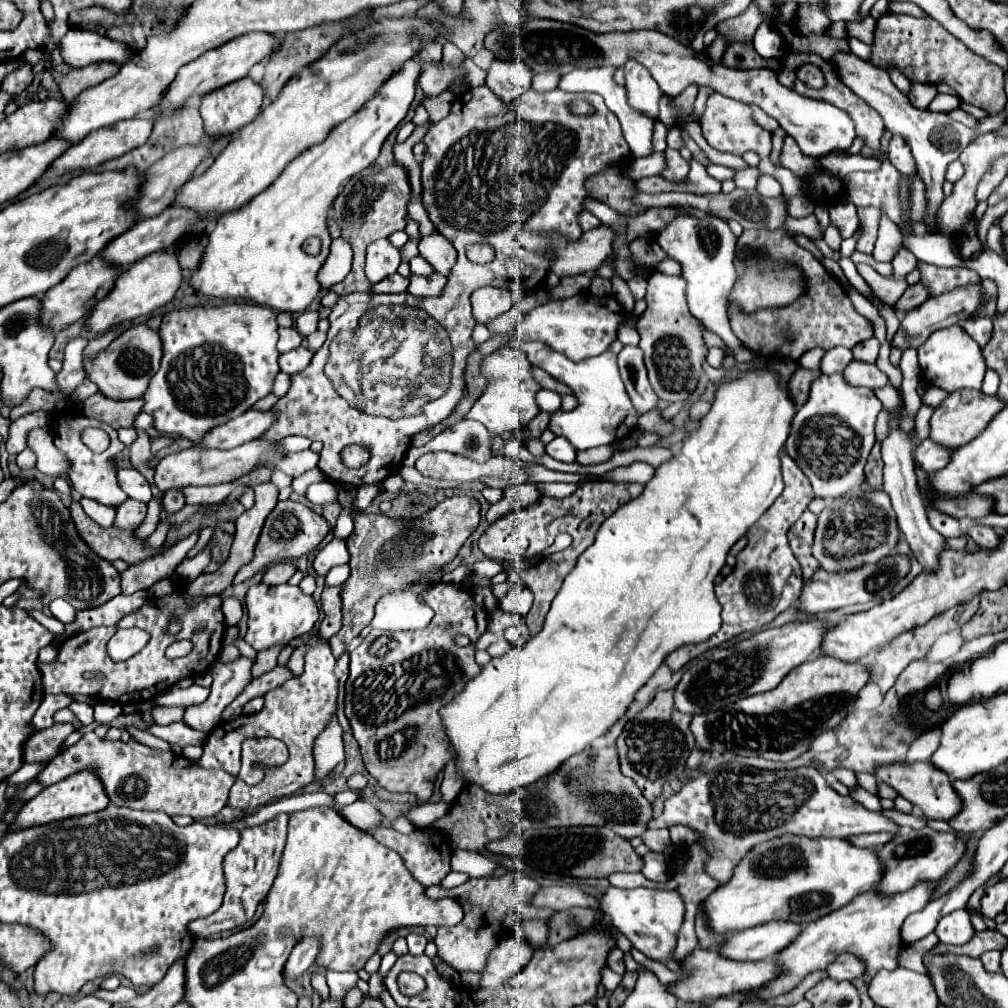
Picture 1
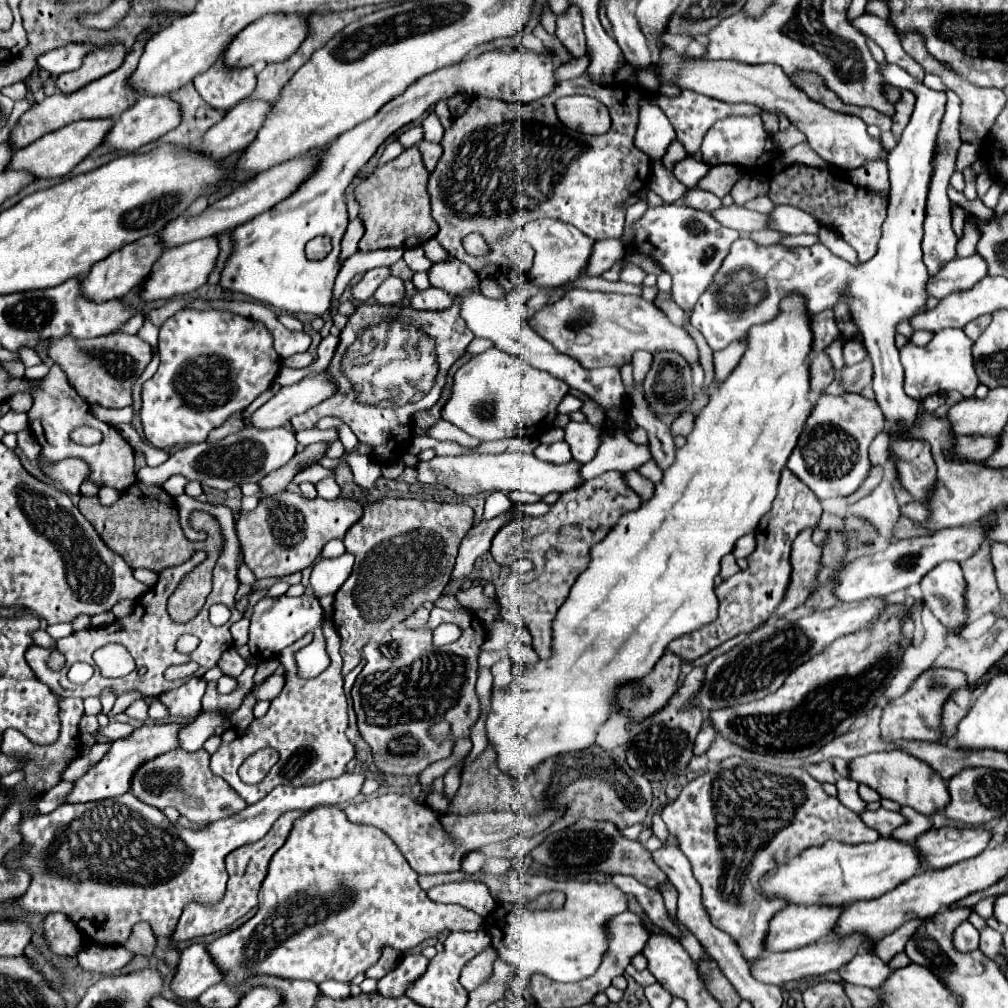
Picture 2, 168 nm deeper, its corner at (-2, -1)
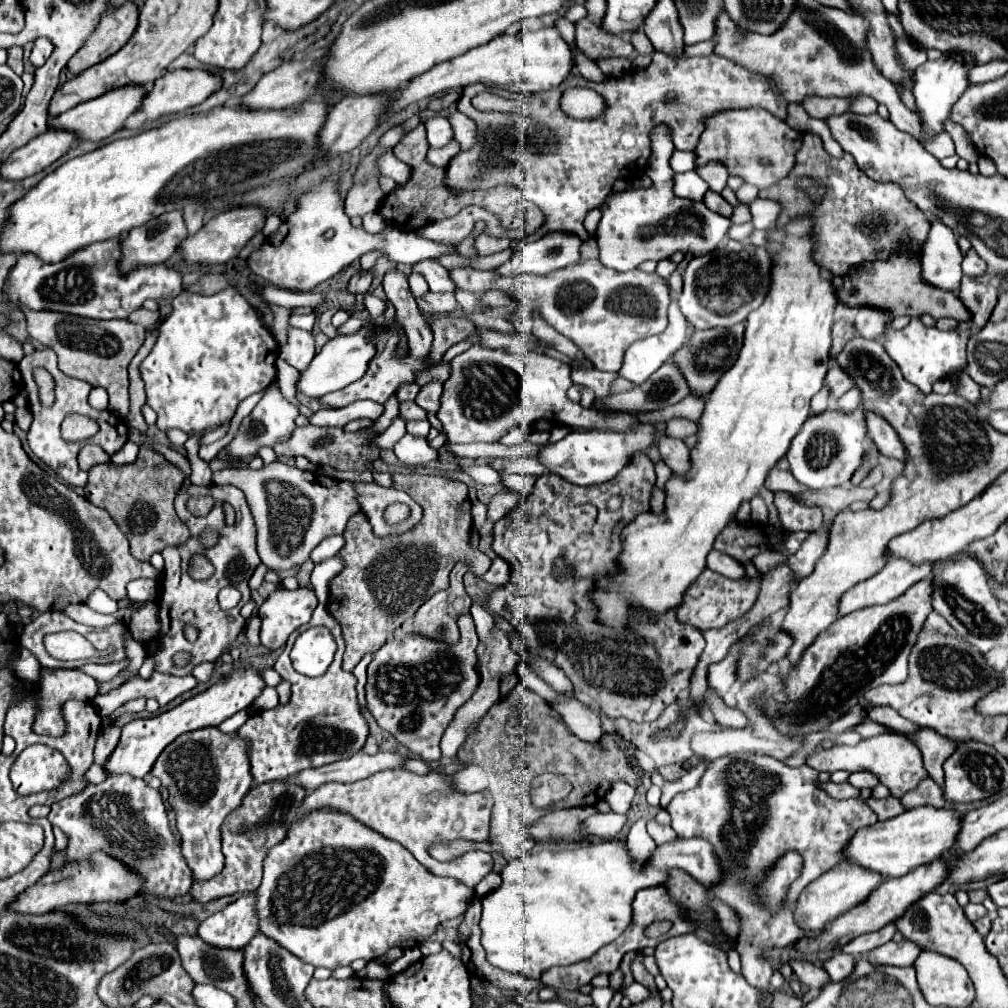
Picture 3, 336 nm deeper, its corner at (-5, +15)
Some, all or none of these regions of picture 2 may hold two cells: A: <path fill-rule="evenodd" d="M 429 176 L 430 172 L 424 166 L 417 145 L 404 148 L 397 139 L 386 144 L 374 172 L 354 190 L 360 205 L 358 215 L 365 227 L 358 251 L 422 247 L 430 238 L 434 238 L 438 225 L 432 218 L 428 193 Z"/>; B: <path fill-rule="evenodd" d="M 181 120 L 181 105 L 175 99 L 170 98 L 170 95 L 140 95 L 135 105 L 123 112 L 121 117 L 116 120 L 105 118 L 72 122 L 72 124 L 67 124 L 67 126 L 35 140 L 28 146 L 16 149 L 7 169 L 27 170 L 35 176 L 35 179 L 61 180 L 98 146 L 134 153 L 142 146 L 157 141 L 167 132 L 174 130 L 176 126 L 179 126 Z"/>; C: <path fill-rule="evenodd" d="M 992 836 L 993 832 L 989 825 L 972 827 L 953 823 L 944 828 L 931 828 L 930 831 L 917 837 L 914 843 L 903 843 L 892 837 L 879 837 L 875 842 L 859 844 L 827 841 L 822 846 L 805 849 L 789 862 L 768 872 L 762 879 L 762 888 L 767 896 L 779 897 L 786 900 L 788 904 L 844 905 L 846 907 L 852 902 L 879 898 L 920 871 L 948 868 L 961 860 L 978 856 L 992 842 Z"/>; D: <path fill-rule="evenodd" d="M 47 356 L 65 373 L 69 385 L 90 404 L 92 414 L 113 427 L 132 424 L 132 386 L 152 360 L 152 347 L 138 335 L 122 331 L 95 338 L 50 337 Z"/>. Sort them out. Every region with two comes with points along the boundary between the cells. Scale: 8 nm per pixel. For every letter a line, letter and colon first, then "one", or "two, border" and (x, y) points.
A: two, border (405, 148), (395, 157), (378, 166)
B: two, border (115, 120), (113, 126), (106, 133), (102, 145)
C: two, border (914, 843), (920, 856), (921, 870)
D: two, border (90, 405), (100, 404), (108, 408), (121, 408), (126, 405), (130, 407)

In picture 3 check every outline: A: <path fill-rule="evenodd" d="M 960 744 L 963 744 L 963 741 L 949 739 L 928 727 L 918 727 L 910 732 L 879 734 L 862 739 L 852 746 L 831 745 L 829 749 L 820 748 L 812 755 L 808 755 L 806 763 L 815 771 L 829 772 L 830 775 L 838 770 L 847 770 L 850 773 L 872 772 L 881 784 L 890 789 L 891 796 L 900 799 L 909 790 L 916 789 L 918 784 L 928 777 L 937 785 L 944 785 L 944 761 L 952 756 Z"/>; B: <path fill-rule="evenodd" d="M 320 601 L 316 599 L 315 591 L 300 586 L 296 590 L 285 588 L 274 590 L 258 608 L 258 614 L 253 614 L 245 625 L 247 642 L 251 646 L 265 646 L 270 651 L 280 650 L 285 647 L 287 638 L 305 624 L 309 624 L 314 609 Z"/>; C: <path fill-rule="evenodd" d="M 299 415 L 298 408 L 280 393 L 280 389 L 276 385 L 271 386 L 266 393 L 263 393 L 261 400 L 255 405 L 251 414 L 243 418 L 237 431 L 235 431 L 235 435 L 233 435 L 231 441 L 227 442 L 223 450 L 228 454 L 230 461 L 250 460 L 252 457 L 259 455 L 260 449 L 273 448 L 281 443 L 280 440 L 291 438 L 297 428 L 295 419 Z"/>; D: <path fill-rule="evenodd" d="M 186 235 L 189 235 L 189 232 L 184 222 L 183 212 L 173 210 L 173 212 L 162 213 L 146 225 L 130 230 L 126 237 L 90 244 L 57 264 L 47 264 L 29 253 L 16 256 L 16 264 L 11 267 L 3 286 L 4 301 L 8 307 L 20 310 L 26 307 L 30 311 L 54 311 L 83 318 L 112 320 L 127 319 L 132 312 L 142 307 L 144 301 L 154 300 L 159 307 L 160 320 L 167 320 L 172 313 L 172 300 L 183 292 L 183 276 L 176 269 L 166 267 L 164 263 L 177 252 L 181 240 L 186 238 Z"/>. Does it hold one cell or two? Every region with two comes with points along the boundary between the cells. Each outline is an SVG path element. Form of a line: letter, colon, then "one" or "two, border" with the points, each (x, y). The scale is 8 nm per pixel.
A: two, border (900, 732), (921, 754), (923, 767), (929, 776)
B: two, border (257, 614), (260, 620), (258, 636), (261, 643)
C: one
D: two, border (120, 239), (117, 264), (123, 274), (136, 267), (163, 263)

